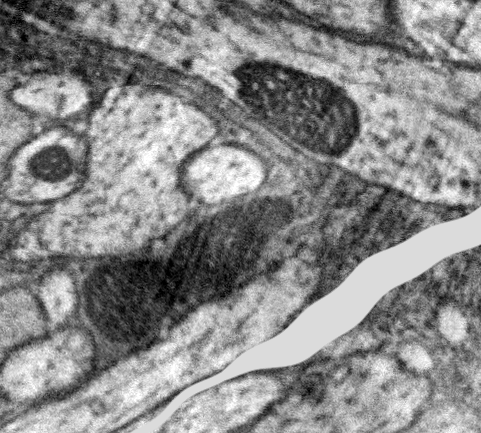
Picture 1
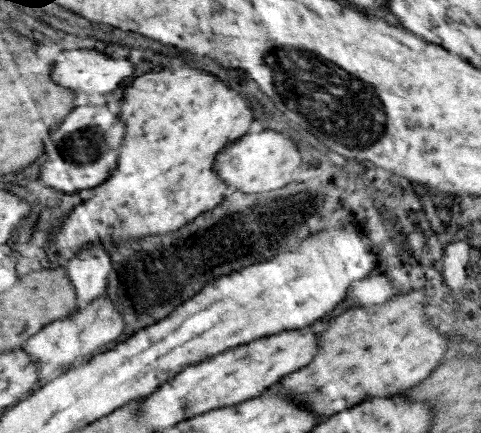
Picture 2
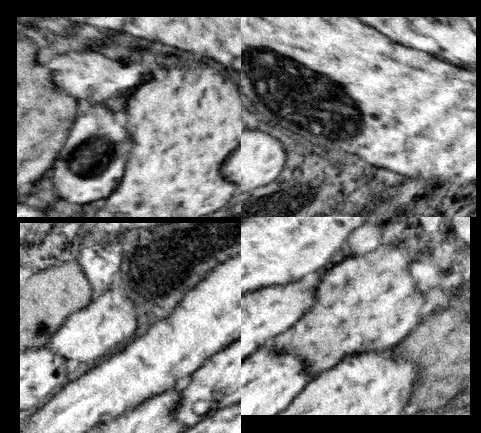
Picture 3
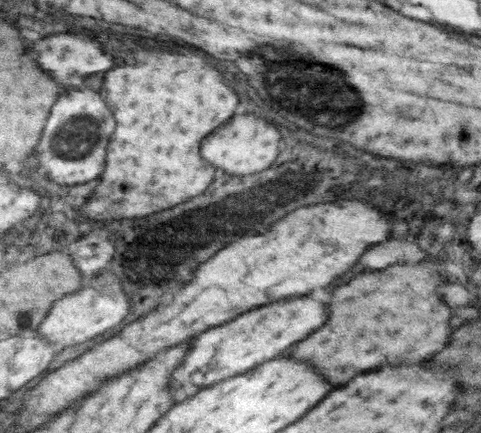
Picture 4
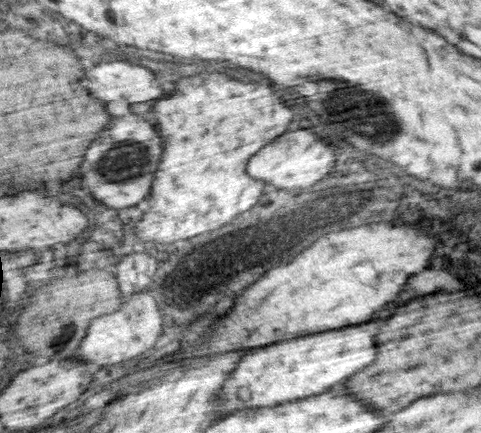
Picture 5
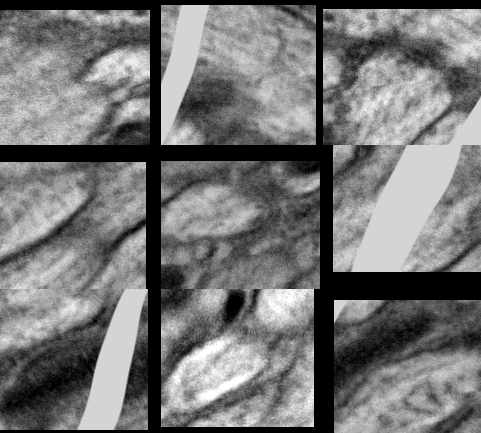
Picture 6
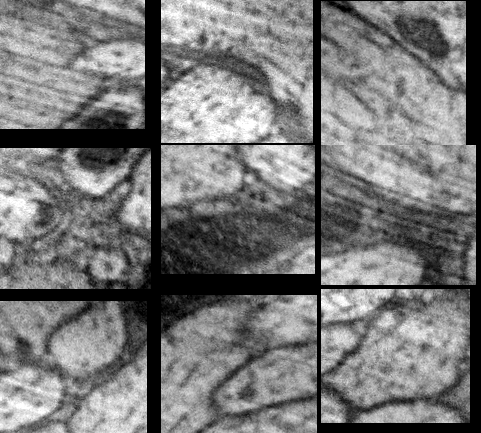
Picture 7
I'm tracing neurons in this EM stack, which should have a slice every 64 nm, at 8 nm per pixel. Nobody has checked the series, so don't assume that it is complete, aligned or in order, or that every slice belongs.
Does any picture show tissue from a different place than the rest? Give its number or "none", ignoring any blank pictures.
none

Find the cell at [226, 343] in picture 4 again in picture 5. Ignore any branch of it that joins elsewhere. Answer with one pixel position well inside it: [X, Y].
[303, 367]

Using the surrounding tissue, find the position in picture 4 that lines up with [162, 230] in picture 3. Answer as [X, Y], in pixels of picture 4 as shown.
[149, 226]

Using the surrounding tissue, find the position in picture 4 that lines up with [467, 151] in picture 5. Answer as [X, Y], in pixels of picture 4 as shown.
[427, 118]

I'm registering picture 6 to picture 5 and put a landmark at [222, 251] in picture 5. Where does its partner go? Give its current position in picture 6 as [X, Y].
[62, 367]

